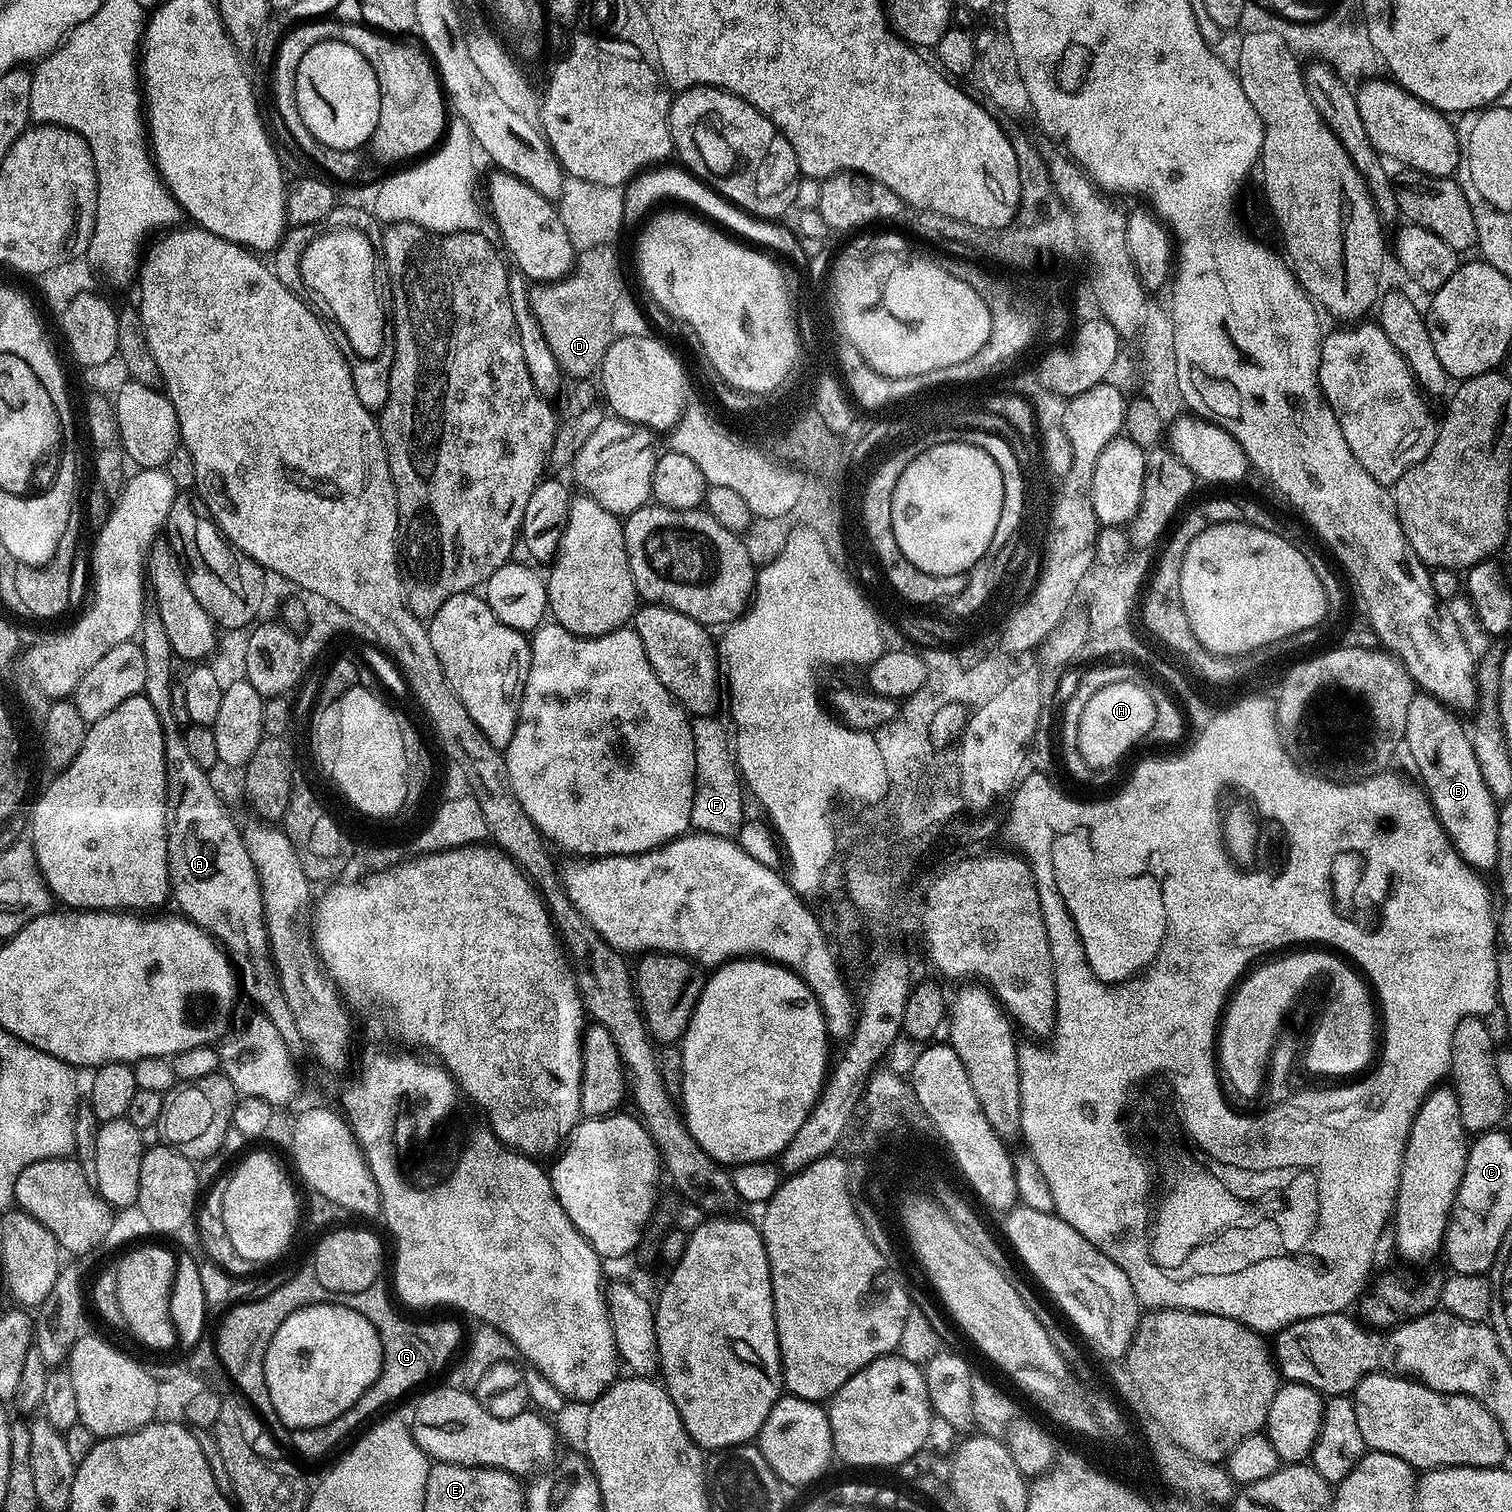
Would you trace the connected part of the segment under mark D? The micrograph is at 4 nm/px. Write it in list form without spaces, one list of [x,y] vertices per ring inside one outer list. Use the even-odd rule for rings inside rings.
[[[607,243],[583,249],[577,255],[571,272],[557,280],[537,283],[529,291],[529,304],[539,329],[542,330],[561,371],[572,380],[589,379],[599,369],[605,352],[614,339],[611,312],[614,310],[614,304],[621,299],[620,287],[624,284],[624,276],[620,273],[620,260],[612,247],[611,243]]]

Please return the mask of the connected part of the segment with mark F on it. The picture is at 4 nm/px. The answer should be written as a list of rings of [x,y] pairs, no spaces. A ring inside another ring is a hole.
[[[695,717],[690,724],[694,742],[695,792],[692,795],[690,826],[715,836],[735,837],[743,827],[743,789],[730,747],[730,734],[715,717]]]

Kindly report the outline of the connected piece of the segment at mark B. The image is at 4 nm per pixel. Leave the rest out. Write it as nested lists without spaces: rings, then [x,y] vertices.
[[[1413,695],[1406,709],[1402,744],[1404,748],[1408,747],[1408,752],[1420,771],[1422,787],[1436,809],[1436,817],[1439,818],[1451,847],[1469,864],[1491,869],[1498,854],[1498,806],[1480,774],[1469,729],[1464,729],[1456,716],[1459,715],[1435,696]]]

